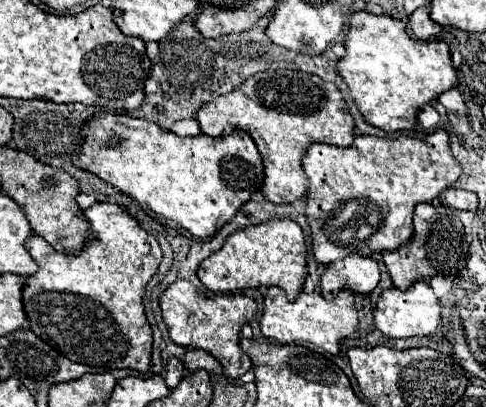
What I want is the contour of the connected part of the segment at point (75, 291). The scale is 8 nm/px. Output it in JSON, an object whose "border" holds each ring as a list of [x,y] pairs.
{"border":[[[95,203],[83,213],[91,223],[91,237],[77,255],[55,251],[39,235],[31,235],[25,241],[25,249],[39,265],[37,273],[25,279],[21,293],[29,329],[75,363],[99,369],[135,369],[145,373],[149,371],[151,363],[153,335],[143,311],[141,297],[145,285],[157,273],[157,267],[161,263],[161,247],[157,239],[141,229],[139,223],[121,207],[113,207],[111,203]]]}

